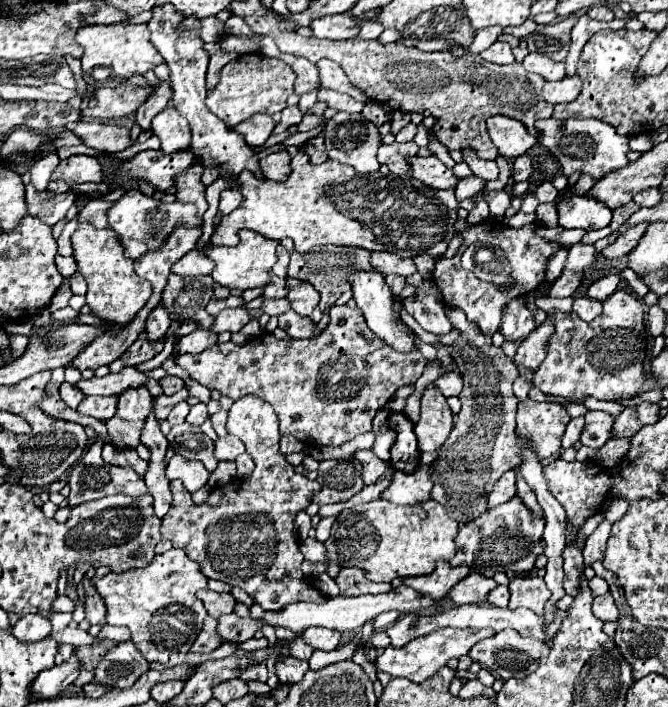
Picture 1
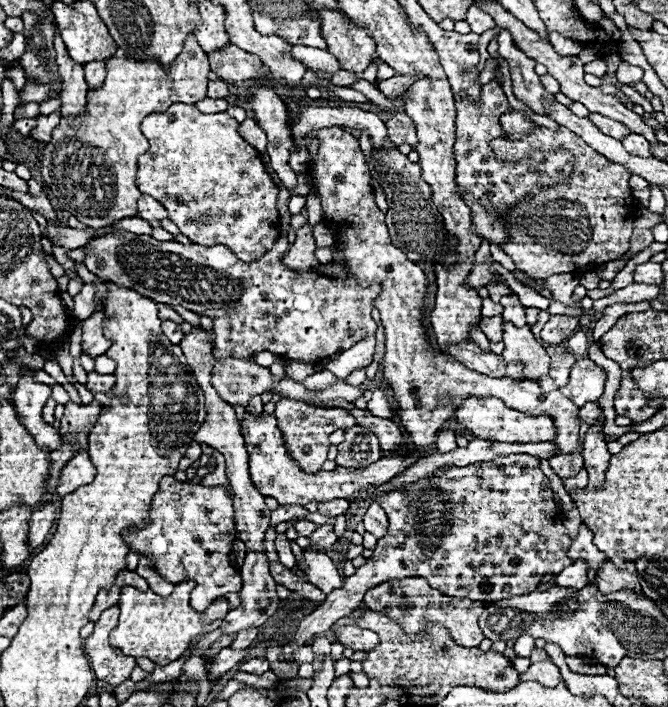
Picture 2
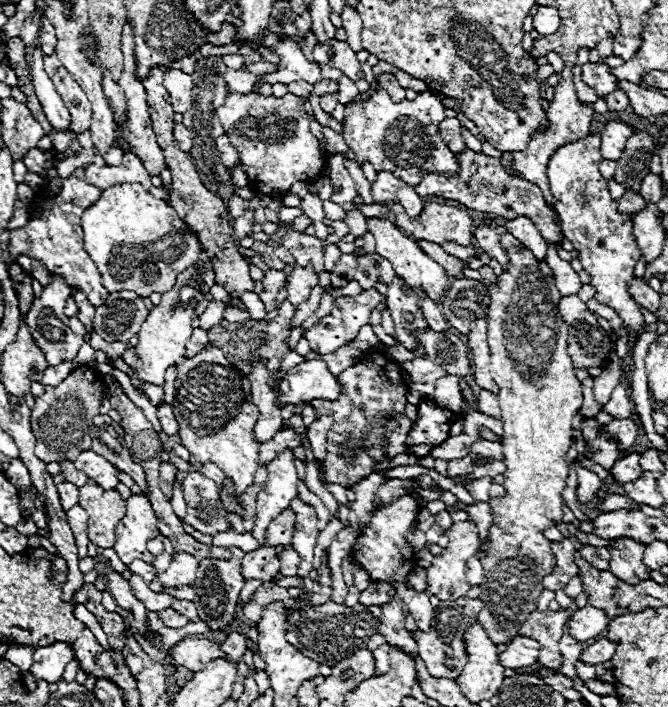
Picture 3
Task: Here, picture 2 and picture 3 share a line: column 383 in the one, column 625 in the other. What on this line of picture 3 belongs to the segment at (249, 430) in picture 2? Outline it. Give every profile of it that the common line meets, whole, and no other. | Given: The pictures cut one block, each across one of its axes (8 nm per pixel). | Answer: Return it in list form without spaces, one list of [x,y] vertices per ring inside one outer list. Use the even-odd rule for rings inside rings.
[[[628,454],[628,456],[622,458],[620,462],[616,462],[616,466],[612,468],[612,478],[614,478],[618,484],[632,482],[632,480],[636,480],[640,474],[642,474],[640,454]]]

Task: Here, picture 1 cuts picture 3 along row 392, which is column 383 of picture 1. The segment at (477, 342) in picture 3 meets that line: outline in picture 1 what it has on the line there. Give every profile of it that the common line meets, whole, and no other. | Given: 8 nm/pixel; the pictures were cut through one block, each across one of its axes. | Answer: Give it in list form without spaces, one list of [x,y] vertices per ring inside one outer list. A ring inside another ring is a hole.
[[[418,466],[414,474],[396,472],[392,478],[390,488],[382,494],[382,498],[394,502],[394,504],[408,504],[408,506],[420,506],[422,502],[430,500],[432,492],[432,480],[428,474],[428,466]]]

